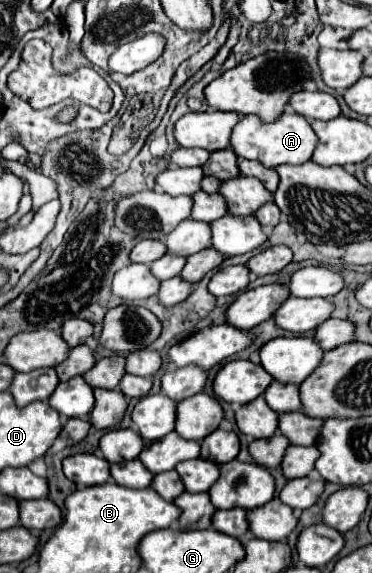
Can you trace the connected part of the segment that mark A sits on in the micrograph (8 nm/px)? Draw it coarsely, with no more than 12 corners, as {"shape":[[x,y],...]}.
{"shape":[[289,111],[275,123],[243,115],[231,135],[237,157],[265,167],[305,163],[317,137]]}

